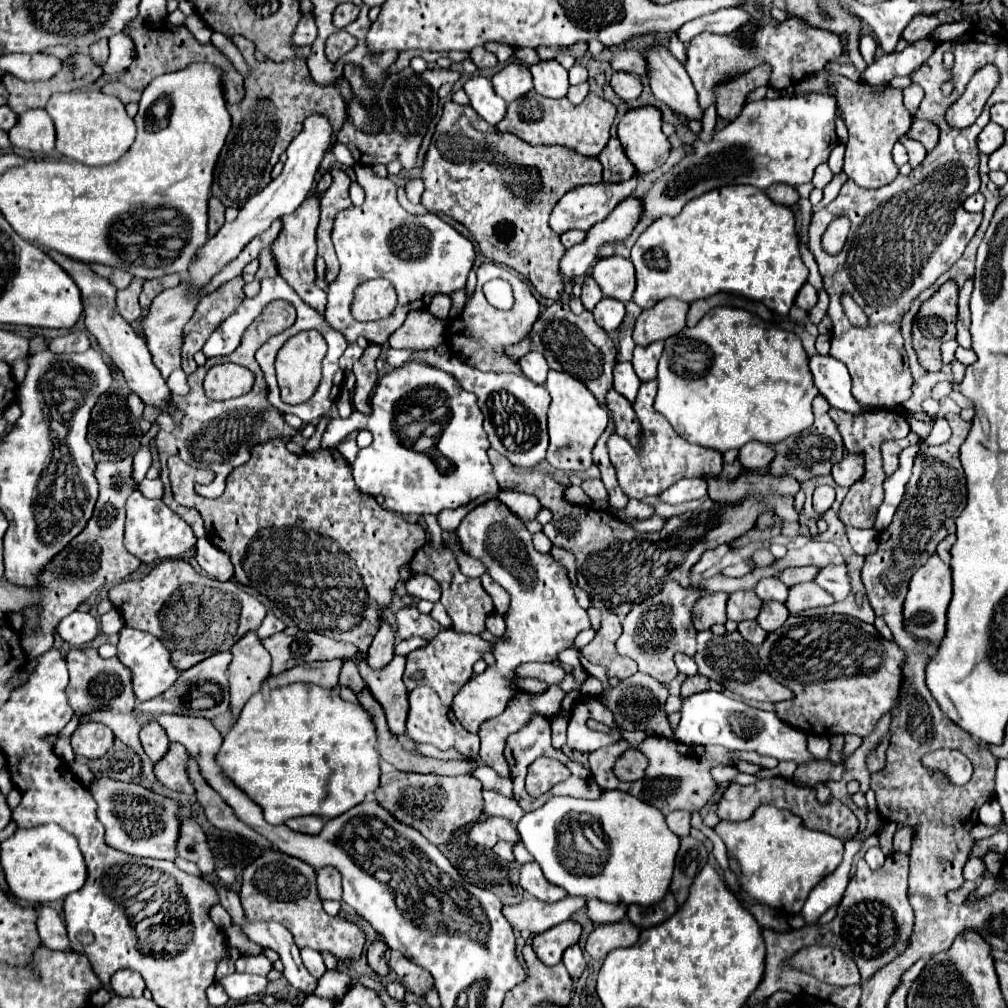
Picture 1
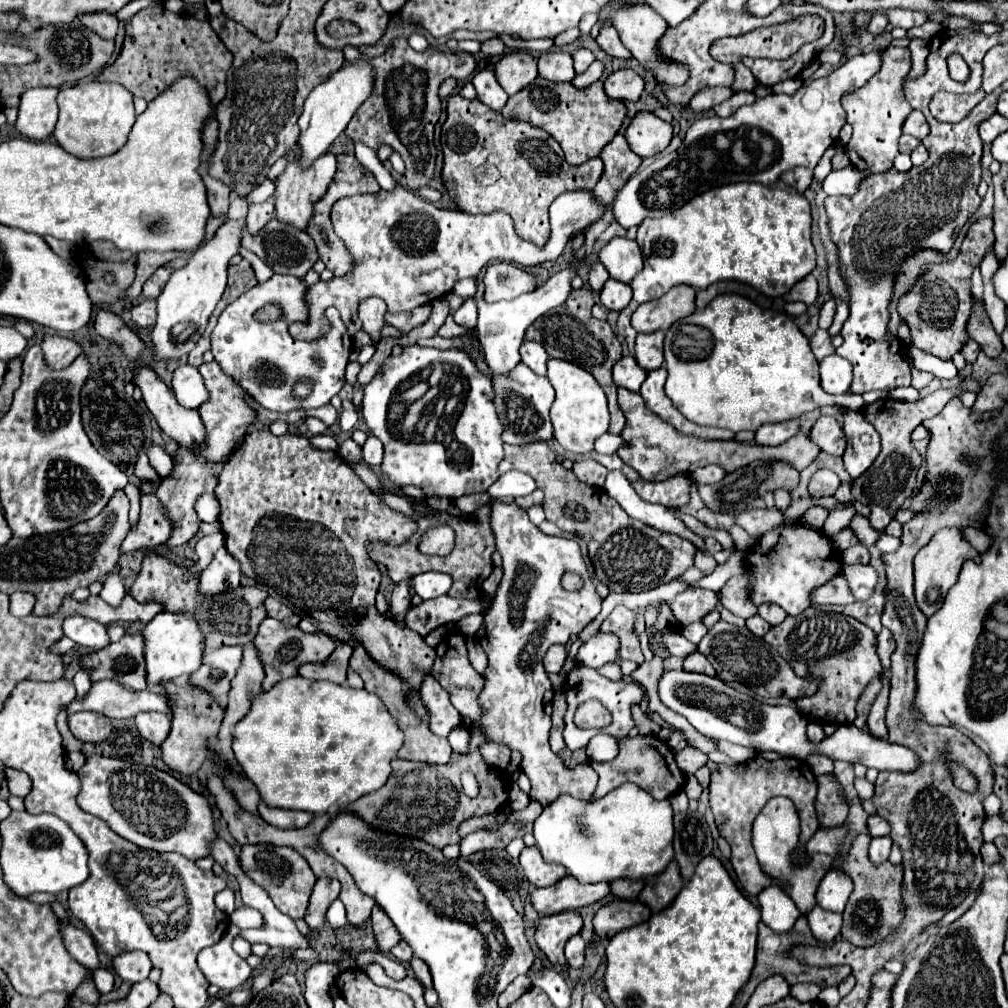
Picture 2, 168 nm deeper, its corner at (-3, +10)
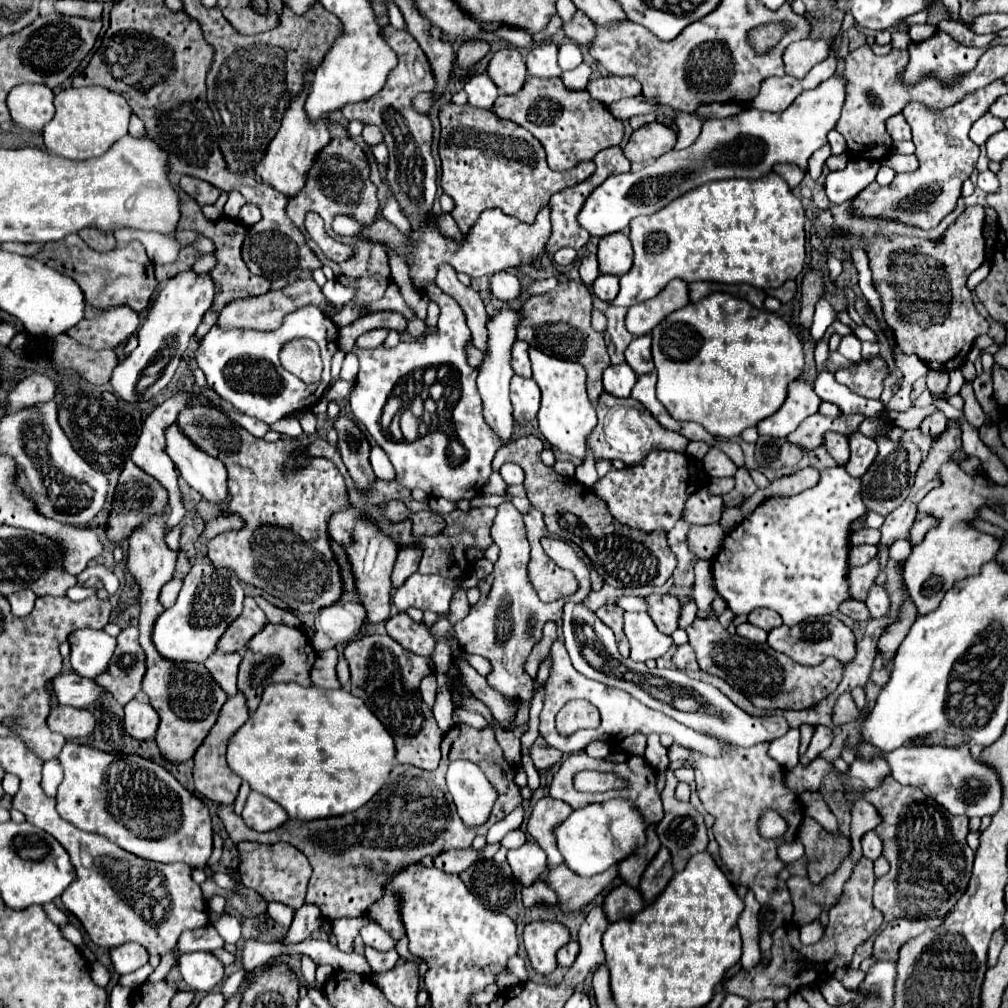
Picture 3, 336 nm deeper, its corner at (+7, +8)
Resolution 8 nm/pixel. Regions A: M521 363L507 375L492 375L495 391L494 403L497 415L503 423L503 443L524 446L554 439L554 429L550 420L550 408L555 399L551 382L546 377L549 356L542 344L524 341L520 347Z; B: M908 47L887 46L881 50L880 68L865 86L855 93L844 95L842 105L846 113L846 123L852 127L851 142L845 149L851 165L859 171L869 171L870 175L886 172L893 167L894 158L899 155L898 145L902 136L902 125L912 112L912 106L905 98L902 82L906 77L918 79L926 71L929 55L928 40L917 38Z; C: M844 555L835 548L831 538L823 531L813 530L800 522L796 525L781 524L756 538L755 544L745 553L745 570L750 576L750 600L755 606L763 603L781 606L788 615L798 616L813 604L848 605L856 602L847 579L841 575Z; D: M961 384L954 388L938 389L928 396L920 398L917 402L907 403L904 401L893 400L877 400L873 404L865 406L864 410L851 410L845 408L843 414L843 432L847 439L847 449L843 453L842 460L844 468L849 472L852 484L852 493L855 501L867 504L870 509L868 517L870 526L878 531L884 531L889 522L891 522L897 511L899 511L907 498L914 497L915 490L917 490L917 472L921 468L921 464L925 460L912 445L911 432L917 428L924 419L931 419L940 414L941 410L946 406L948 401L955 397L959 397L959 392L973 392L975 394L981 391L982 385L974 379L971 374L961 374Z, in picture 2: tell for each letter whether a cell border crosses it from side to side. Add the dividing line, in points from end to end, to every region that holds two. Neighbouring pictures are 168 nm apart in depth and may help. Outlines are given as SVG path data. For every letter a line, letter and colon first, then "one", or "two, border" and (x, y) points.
A: two, border (521, 361), (540, 375), (545, 376)
B: two, border (908, 46), (911, 57), (911, 67), (907, 72), (908, 76)
C: two, border (840, 575), (830, 579), (812, 592), (811, 599), (814, 603)
D: two, border (862, 411), (864, 417), (878, 434), (880, 451), (869, 467), (852, 479)

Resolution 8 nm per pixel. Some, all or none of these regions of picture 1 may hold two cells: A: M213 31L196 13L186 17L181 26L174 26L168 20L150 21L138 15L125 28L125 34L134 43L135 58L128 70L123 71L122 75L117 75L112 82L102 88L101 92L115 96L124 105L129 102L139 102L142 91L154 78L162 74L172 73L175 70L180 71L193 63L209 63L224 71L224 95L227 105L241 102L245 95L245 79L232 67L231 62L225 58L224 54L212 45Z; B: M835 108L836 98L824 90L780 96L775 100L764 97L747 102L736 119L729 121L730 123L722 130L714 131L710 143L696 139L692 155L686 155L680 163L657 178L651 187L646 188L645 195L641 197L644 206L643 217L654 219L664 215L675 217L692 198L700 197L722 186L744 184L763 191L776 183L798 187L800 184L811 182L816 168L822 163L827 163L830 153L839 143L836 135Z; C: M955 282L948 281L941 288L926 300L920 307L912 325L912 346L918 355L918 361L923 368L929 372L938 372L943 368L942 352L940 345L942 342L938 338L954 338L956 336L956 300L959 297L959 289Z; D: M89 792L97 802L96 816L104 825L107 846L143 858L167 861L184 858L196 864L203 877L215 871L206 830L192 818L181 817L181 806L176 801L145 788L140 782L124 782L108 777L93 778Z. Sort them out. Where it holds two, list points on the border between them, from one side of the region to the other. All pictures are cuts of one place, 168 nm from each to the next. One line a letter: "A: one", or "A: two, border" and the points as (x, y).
A: two, border (183, 25), (200, 42), (210, 43)
B: one
C: one
D: two, border (181, 817), (174, 849), (177, 856)

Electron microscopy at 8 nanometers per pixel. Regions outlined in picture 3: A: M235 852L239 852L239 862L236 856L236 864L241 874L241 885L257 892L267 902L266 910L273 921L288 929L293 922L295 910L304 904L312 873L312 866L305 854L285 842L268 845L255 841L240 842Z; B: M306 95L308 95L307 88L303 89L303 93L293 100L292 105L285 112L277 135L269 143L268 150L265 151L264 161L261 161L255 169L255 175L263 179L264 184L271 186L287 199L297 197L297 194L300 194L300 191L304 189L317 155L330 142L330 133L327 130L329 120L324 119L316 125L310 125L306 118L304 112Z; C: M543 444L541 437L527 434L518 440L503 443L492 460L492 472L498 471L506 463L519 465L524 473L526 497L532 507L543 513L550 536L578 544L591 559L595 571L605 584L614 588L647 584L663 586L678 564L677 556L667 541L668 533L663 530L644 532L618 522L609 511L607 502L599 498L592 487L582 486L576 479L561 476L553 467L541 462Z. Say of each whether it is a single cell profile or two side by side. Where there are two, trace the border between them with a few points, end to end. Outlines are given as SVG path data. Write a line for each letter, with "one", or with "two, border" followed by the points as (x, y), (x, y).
A: two, border (267, 904), (272, 901), (279, 901), (294, 910)
B: one
C: one

